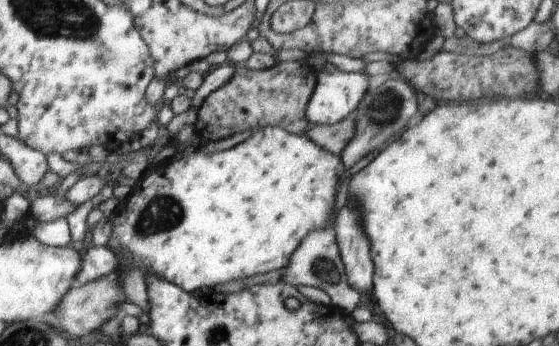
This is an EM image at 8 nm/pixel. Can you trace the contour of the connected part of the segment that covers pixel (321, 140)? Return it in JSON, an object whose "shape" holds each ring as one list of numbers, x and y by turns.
{"shape":[[351,115,338,123,316,125,312,129,307,129,304,134,320,149,339,155,356,135,356,119]]}

